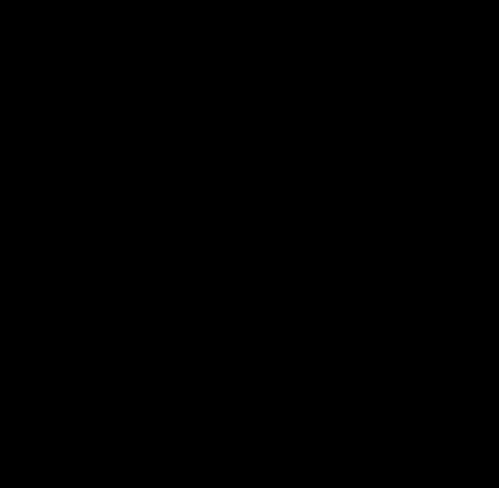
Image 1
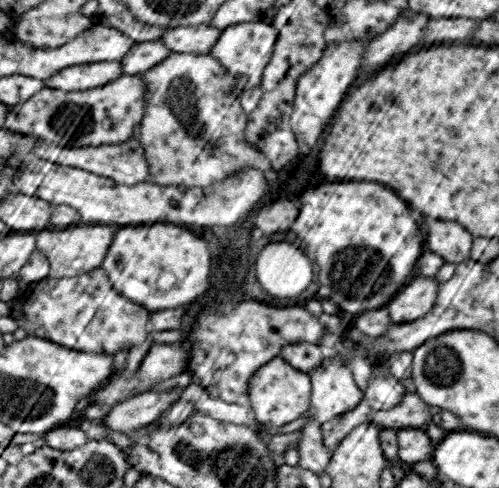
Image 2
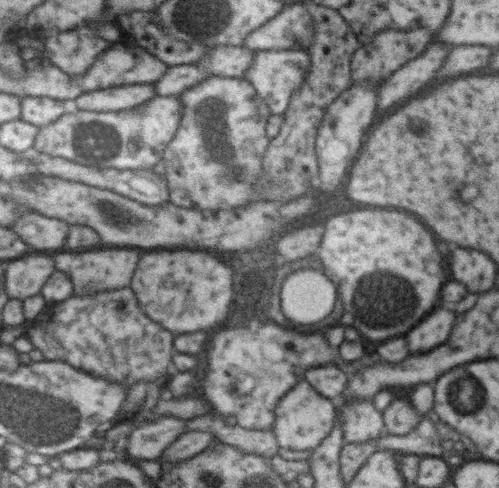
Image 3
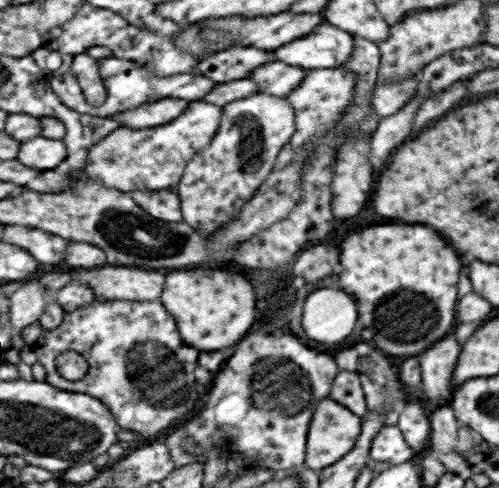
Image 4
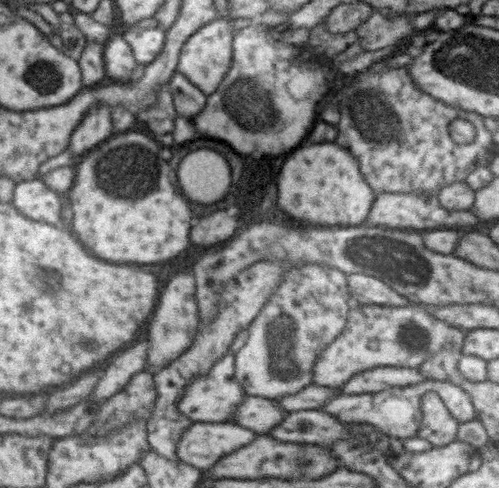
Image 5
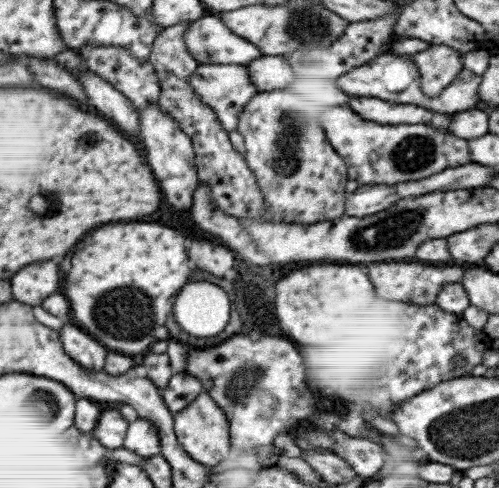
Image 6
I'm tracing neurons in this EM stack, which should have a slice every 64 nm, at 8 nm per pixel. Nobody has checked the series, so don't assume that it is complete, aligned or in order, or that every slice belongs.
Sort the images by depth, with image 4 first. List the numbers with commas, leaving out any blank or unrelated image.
4, 5, 6, 3, 2

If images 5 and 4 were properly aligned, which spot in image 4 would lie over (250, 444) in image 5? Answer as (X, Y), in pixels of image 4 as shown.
(274, 46)

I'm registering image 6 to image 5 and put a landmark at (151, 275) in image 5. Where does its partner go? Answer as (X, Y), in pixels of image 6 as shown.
(151, 211)

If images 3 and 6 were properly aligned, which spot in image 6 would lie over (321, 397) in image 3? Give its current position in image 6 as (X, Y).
(186, 410)

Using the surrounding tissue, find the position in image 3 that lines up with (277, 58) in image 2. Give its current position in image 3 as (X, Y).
(304, 82)

